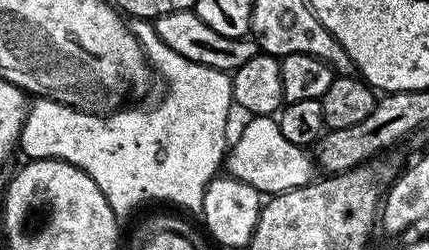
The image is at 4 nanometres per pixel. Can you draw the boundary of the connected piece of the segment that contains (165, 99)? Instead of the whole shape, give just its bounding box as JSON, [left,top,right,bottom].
[17,19,232,219]

